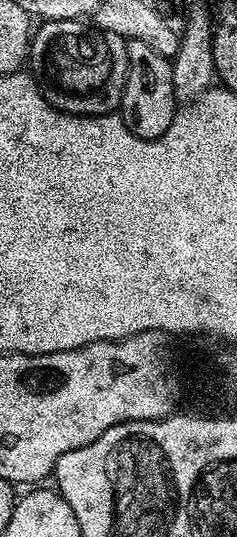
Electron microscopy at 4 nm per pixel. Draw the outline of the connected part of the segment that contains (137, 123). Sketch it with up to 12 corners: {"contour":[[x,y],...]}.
{"contour":[[129,39],[118,111],[157,139],[178,110],[169,56]]}

